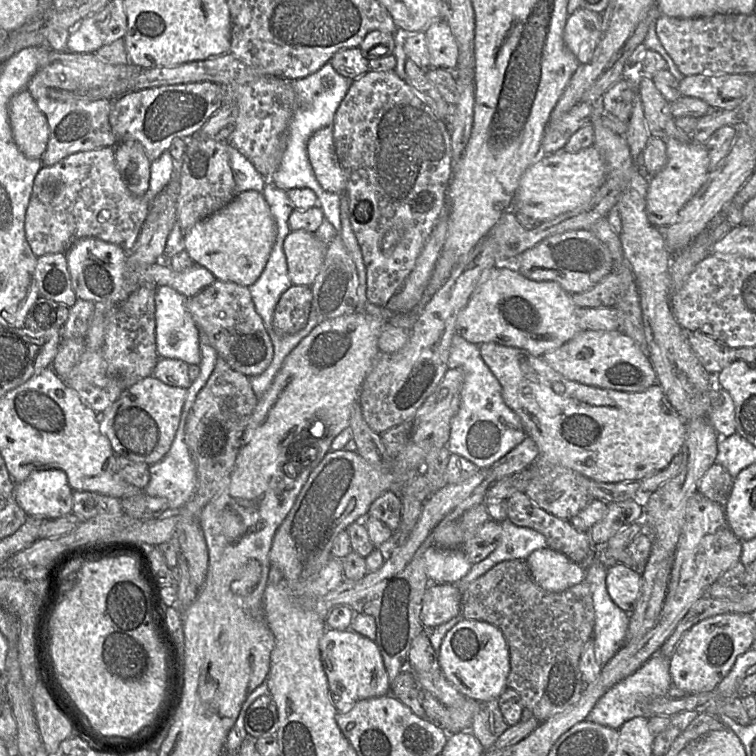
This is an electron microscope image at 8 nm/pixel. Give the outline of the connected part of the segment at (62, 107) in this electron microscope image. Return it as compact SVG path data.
M37 73L32 76L27 84L27 90L40 111L45 115L49 125L49 139L45 153L42 156L43 166L52 166L76 152L115 147L117 145L117 138L109 123L113 100L60 101L51 98L48 89Z

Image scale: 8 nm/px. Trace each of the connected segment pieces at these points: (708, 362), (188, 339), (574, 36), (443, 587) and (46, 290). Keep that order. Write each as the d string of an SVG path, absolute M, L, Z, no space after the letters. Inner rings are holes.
M684 330L693 352L704 369L714 377L736 359L736 349L700 331Z
M159 286L155 292L155 342L160 358L178 359L189 365L201 362L200 332L186 308L187 298L169 286ZM176 333L178 341L171 345L169 337Z
M579 8L568 15L563 39L580 64L587 63L602 37L602 12Z
M430 584L421 606L424 627L435 628L462 613L461 590L456 584Z
M66 253L47 254L38 257L35 278L39 297L72 307L77 296L73 290Z

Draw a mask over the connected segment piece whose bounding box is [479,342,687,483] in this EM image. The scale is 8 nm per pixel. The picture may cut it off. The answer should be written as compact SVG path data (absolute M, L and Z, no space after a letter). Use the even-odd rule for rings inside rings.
M493 342L480 344L479 349L484 362L501 385L504 402L521 418L527 436L530 436L535 441L539 449L539 456L546 458L552 463L572 469L591 480L601 483L630 482L640 481L646 476L663 470L678 453L682 452L687 434L686 422L668 401L658 383L641 392L622 392L605 389L568 380L551 368L541 356L532 355L524 349L503 346Z

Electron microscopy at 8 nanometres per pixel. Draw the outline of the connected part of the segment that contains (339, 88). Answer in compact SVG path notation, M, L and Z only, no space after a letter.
M331 63L304 78L292 80L295 93L294 113L290 120L285 149L277 170L268 179L277 188L288 191L295 188L310 188L317 196L318 205L327 219L339 232L341 194L324 190L316 179L307 155L307 142L311 135L324 127L332 126L335 112L346 95L353 80L340 75Z

